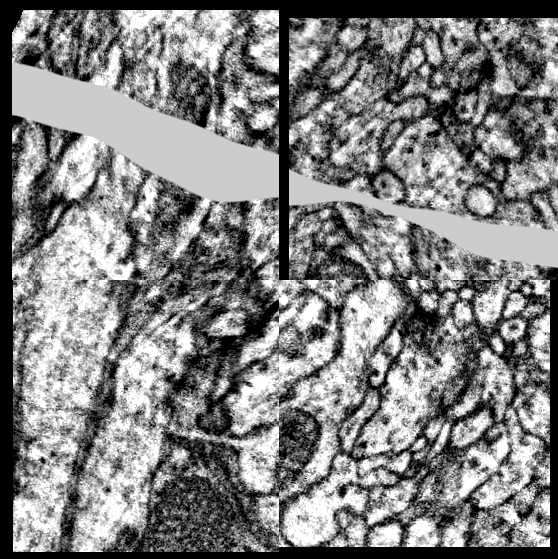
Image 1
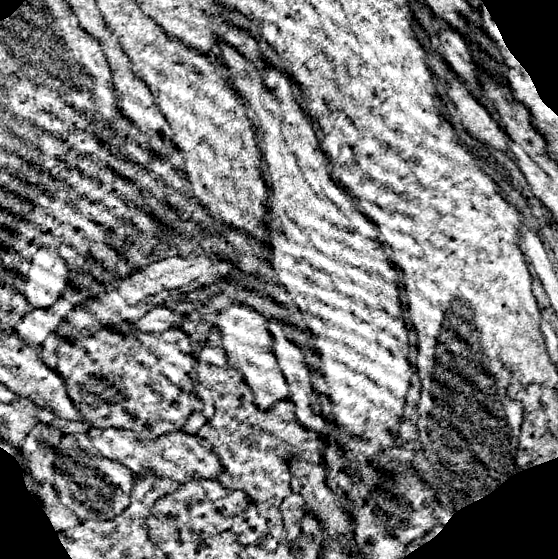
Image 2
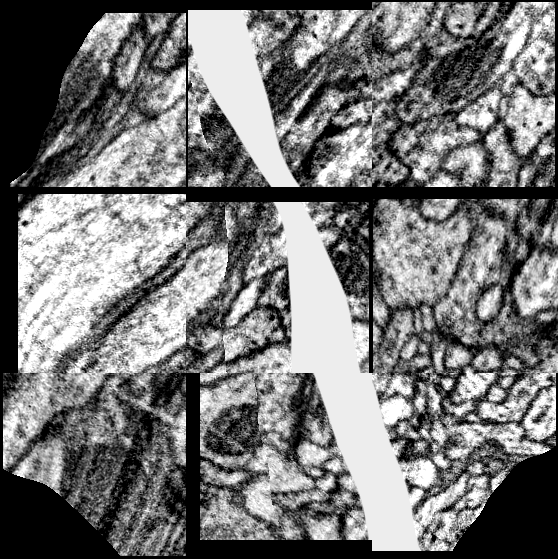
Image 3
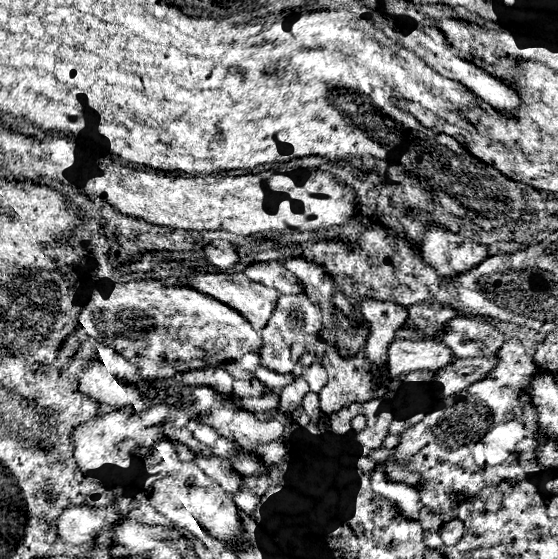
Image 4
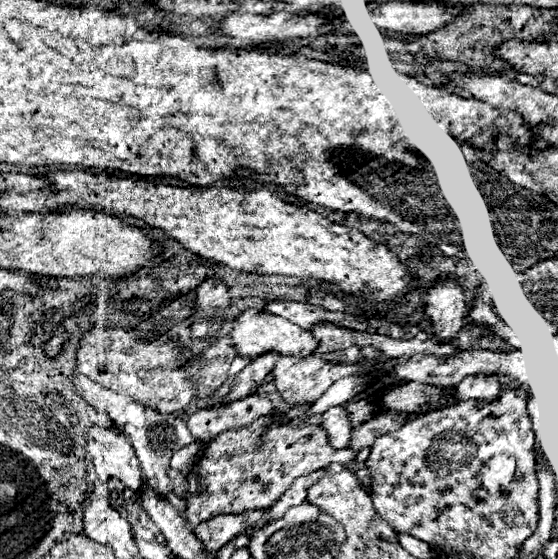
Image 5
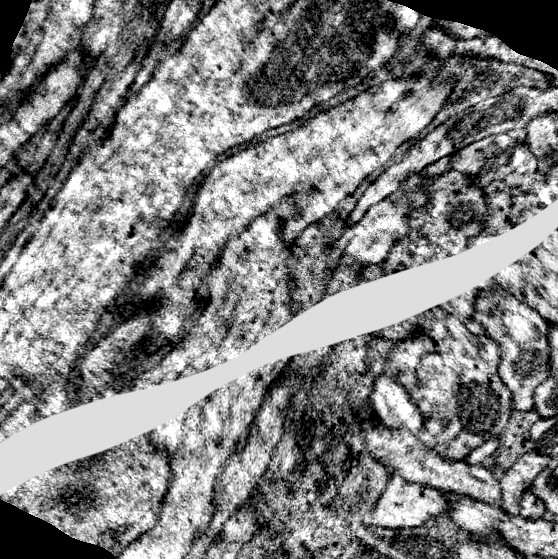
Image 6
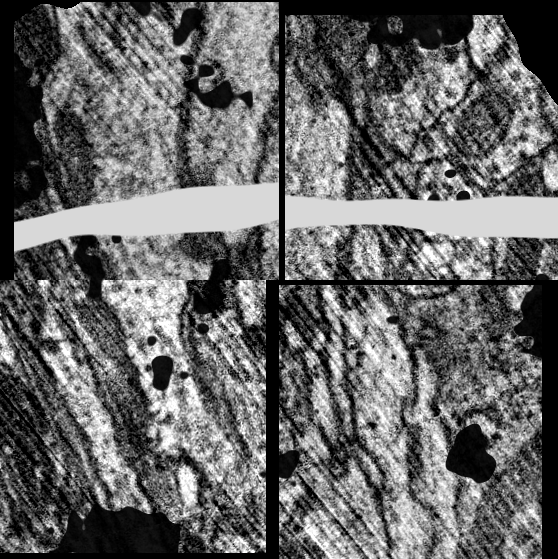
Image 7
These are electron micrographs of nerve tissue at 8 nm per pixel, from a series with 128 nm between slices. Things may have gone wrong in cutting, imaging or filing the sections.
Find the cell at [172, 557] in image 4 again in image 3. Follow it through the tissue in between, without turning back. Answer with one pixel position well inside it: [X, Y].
[421, 472]

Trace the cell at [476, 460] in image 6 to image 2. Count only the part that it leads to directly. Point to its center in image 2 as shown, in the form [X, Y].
[48, 356]

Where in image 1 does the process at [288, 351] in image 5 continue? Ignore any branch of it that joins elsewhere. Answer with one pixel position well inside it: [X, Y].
[275, 391]

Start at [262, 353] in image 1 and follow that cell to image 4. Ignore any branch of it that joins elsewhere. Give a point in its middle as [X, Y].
[273, 274]

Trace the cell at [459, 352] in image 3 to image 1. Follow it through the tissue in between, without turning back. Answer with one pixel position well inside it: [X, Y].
[446, 301]

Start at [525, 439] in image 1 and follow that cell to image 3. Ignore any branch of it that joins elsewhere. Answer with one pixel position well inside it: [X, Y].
[475, 494]

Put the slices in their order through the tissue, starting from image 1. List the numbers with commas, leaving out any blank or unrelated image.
1, 3, 4, 5, 2, 6, 7

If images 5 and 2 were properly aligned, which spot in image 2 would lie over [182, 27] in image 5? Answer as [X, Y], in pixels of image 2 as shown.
[458, 93]

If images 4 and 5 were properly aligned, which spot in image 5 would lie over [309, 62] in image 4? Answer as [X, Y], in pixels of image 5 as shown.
[289, 102]

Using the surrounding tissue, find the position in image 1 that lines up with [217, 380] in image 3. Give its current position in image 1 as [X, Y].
[275, 404]

